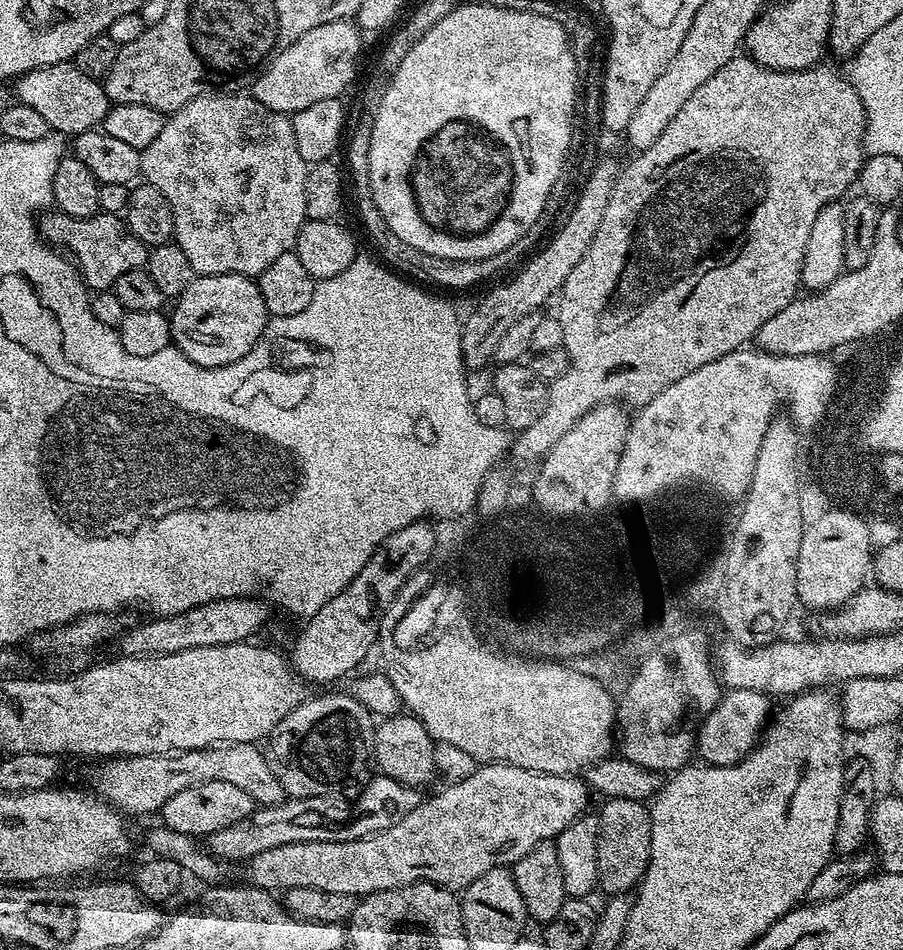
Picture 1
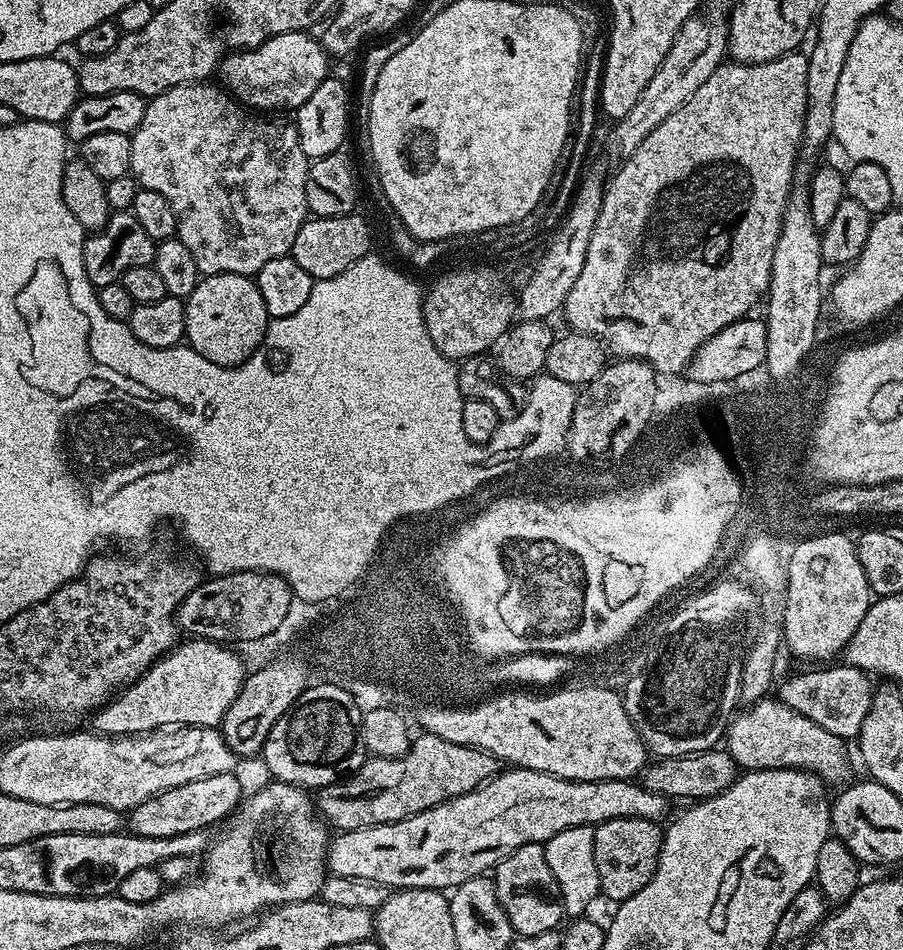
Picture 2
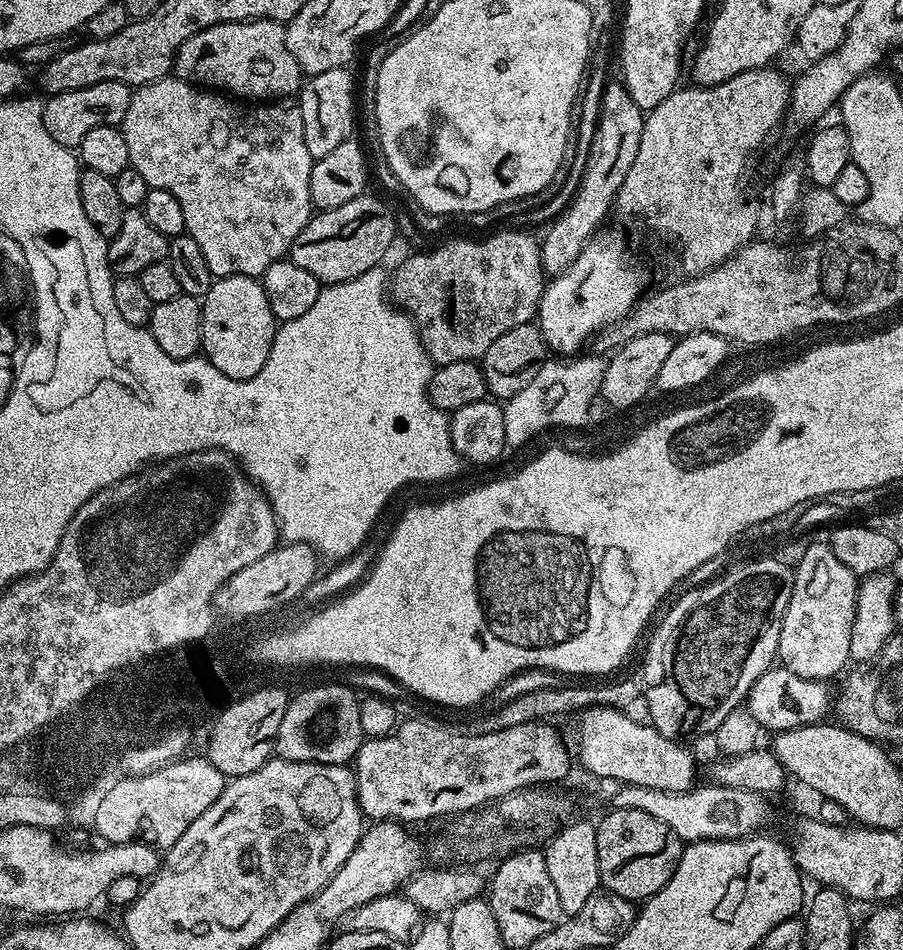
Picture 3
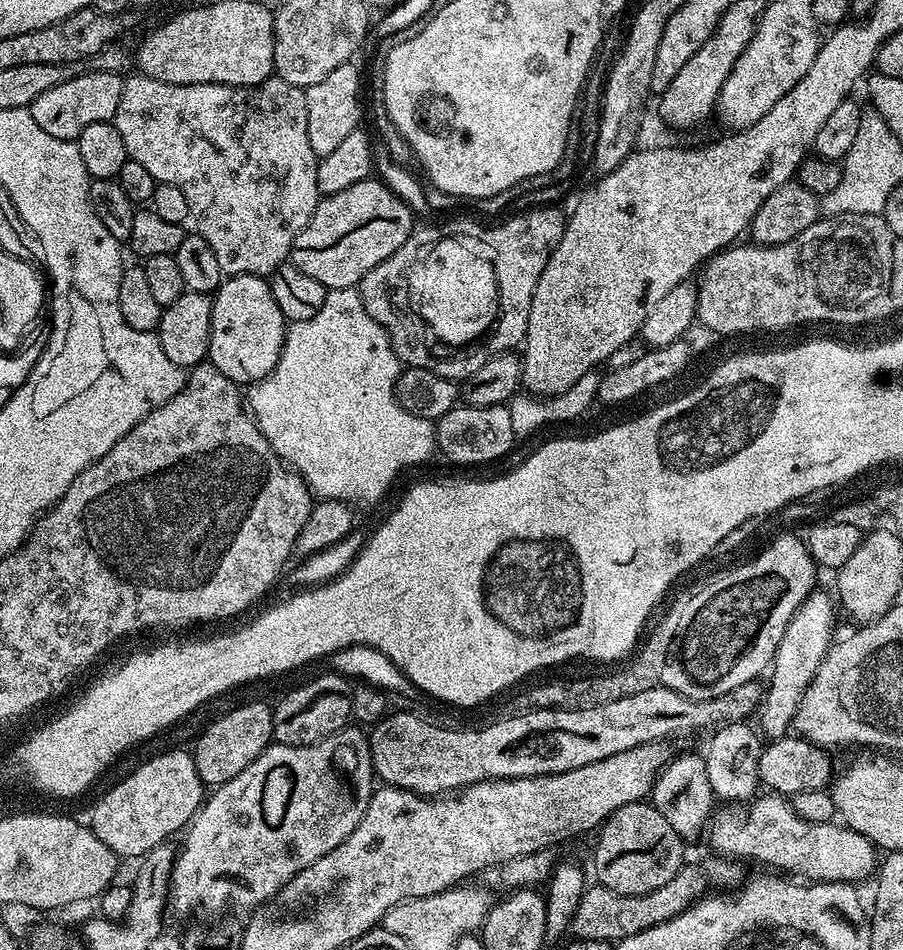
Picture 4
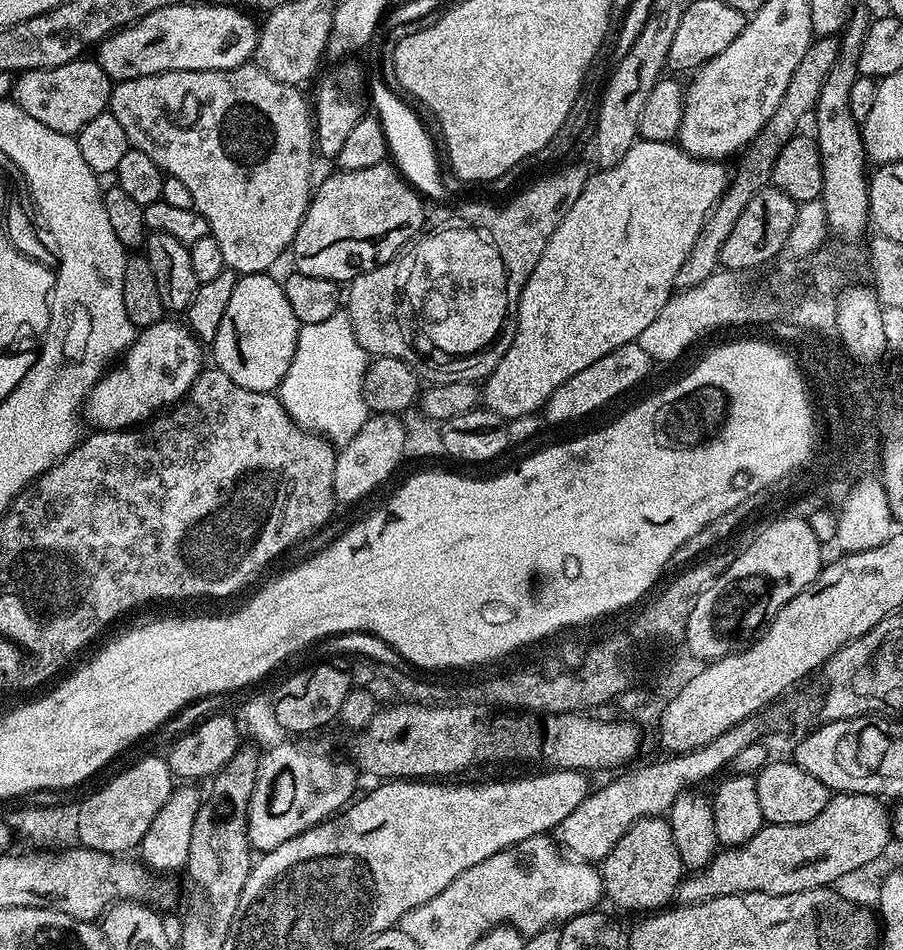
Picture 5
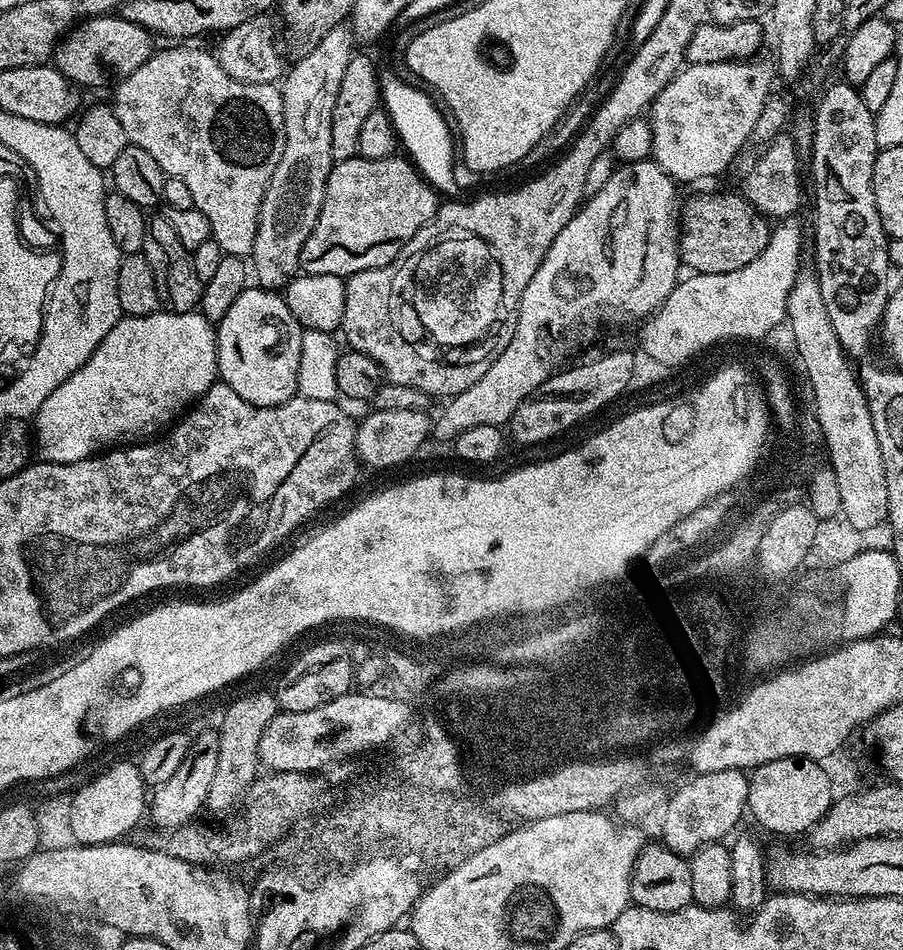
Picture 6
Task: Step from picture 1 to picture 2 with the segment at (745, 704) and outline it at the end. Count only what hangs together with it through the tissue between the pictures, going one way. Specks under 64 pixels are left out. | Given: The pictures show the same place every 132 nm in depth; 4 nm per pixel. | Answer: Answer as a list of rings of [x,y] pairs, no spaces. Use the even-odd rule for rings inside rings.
[[[765,698],[756,704],[747,705],[743,710],[737,711],[726,724],[726,750],[741,769],[757,772],[763,768],[801,768],[803,772],[813,772],[825,782],[847,778],[848,756],[844,753],[845,741],[830,734],[830,730],[822,730],[822,726],[810,722],[810,718],[802,718],[798,710],[786,706],[778,698]]]

